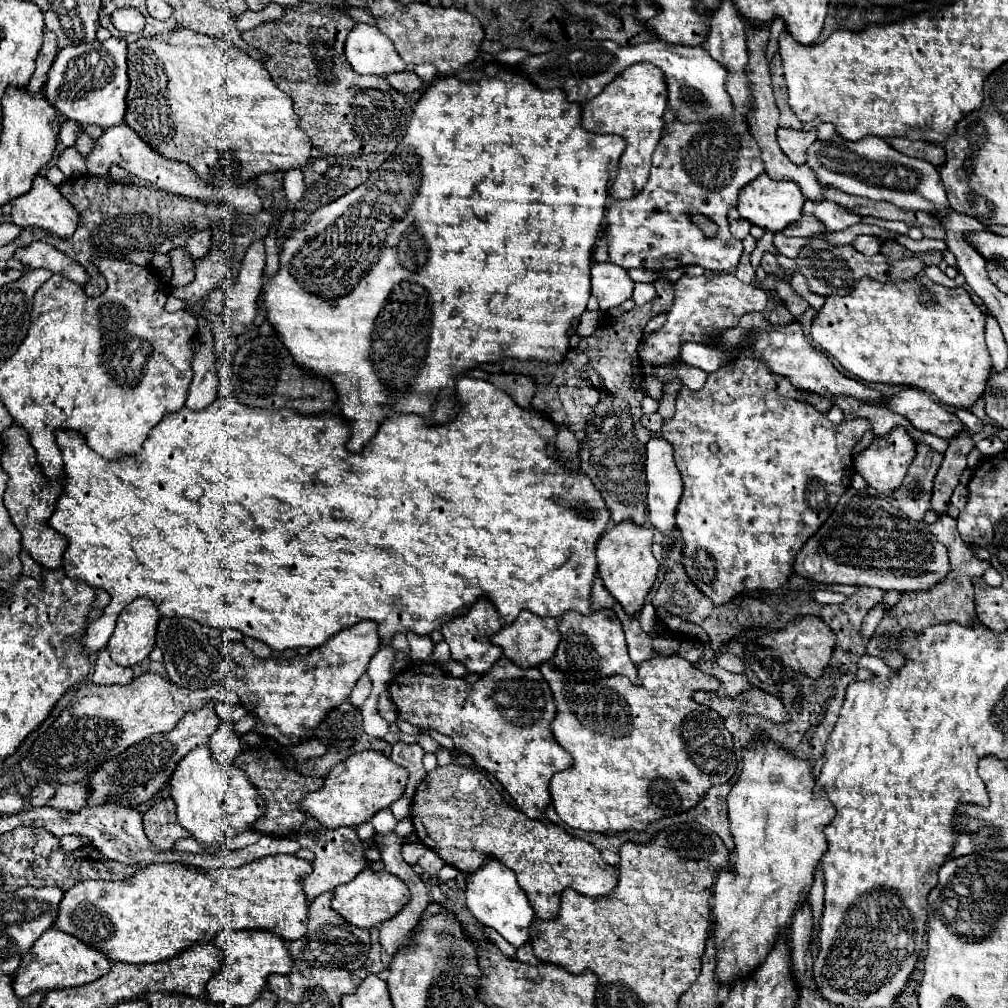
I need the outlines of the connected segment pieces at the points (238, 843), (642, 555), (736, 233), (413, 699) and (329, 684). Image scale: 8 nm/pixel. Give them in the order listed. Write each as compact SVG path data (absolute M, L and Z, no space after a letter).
M246 832L246 834L240 834L232 844L230 844L230 848L244 848L244 846L248 846L248 844L254 844L256 840L260 840L260 832Z
M630 520L610 526L596 544L596 558L598 572L606 590L622 604L622 608L630 616L640 614L644 598L650 592L658 574L658 562L652 554L652 528L638 526Z
M734 210L732 216L730 216L730 232L732 232L732 236L734 236L736 240L744 240L744 238L748 236L748 232L750 232L750 222L742 220L742 218L736 214L736 210Z
M502 656L492 666L492 670L484 674L476 684L468 684L464 678L452 678L442 674L438 668L434 668L434 672L424 672L422 666L410 664L404 672L392 678L388 692L394 704L398 706L400 720L406 720L418 728L436 730L440 734L450 736L454 740L454 748L458 752L472 756L472 760L480 768L490 772L506 788L506 792L514 798L516 806L528 818L534 818L534 820L544 818L542 812L546 812L550 806L550 792L548 792L550 778L556 772L570 768L574 762L572 762L572 756L556 742L552 734L550 724L556 716L556 704L554 704L552 690L548 682L542 678L538 668L522 670L516 664L512 664L512 660Z
M370 620L358 622L334 634L326 644L296 658L256 658L242 642L224 642L222 650L234 660L234 668L222 680L240 698L246 712L256 714L254 732L274 738L282 746L298 746L314 736L314 728L326 712L348 700L354 684L366 674L368 662L380 648L378 626Z

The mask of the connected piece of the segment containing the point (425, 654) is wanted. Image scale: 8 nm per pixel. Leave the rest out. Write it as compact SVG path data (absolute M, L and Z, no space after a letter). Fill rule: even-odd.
M412 632L406 634L410 642L410 660L412 662L430 662L434 644L428 636L414 636Z

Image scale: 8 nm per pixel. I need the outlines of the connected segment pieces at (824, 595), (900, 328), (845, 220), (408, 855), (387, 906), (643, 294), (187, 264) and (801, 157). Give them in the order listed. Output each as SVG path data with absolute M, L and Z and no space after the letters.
M818 590L818 592L814 592L814 598L816 598L820 604L842 604L842 602L846 600L844 594L830 592L830 590Z
M862 278L854 294L826 298L824 308L814 316L810 336L826 354L836 358L844 370L858 376L862 382L918 388L936 396L938 402L956 408L972 408L972 404L984 394L986 382L992 374L992 360L984 342L984 314L962 286L946 288L932 280L880 284Z
M806 200L804 214L810 214L810 216L816 216L818 220L822 220L826 224L828 232L846 230L848 226L854 226L854 224L862 222L862 216L852 214L846 208L842 208L842 206L834 204L834 202L828 202L828 200L824 200L824 202Z
M420 841L412 844L404 844L402 847L402 856L404 860L409 864L416 864L418 859L426 852L427 847Z
M362 870L352 882L342 884L336 888L334 898L332 898L332 908L338 912L348 924L354 924L356 928L374 928L384 920L394 918L404 904L408 904L410 892L408 886L394 874L382 870L382 872L372 872L372 870Z
M636 284L636 286L634 286L632 300L634 300L634 304L636 304L636 306L648 304L648 302L650 302L654 296L656 296L654 284Z
M176 248L172 252L168 252L170 262L172 262L172 278L171 286L182 288L188 286L194 280L194 262L190 258L190 254L184 248Z
M778 128L776 130L778 136L778 146L780 150L798 166L802 166L806 162L806 150L808 146L816 140L816 130L808 130L808 132L798 132L798 130L790 130L790 128Z

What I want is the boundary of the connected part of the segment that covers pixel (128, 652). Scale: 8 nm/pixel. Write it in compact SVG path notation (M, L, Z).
M136 598L118 616L108 642L112 660L120 666L136 666L150 656L156 644L160 612L148 598Z

